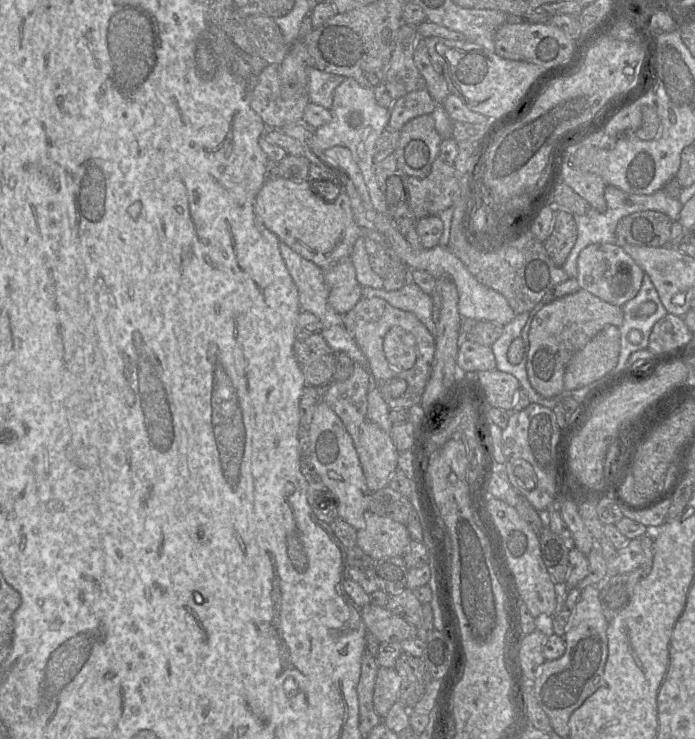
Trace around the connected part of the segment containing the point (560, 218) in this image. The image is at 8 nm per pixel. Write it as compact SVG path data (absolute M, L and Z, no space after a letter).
M556 209L553 231L543 242L547 255L555 265L563 265L576 239L577 226L573 214L564 209Z

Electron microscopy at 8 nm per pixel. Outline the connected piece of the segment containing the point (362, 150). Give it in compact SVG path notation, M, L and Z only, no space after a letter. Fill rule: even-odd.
M346 78L334 91L330 111L331 120L315 129L317 148L322 151L334 146L349 148L362 172L374 208L381 214L387 214L386 200L375 177L374 155L376 141L388 126L389 110L378 105L373 89L361 86L353 78Z

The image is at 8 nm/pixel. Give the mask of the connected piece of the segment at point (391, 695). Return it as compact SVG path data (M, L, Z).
M379 667L373 695L374 709L382 718L392 705L399 700L401 678L394 668Z

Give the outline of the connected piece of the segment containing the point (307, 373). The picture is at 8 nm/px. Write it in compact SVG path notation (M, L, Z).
M297 332L293 352L306 385L325 389L334 381L336 353L321 333Z

